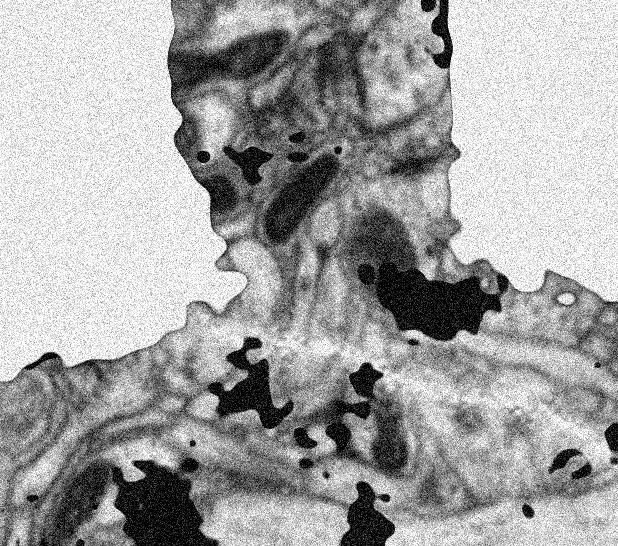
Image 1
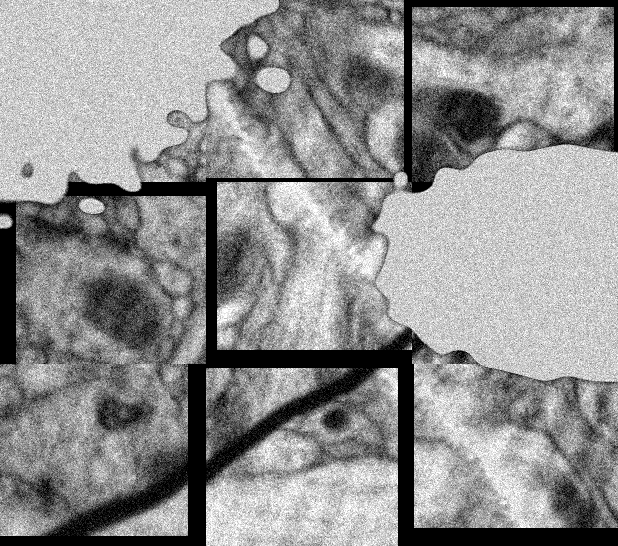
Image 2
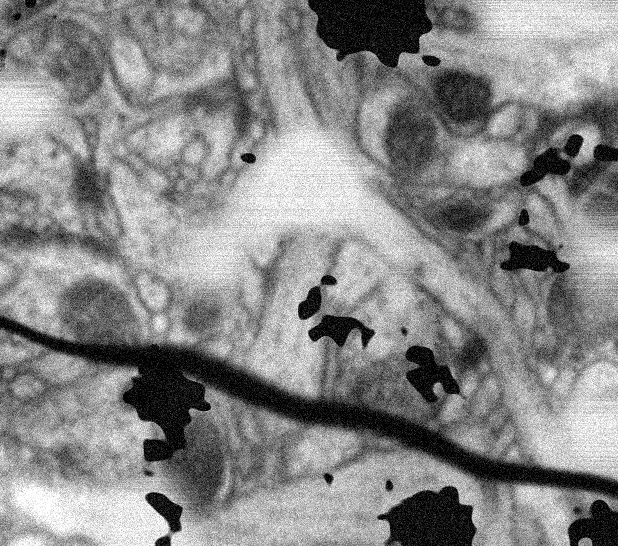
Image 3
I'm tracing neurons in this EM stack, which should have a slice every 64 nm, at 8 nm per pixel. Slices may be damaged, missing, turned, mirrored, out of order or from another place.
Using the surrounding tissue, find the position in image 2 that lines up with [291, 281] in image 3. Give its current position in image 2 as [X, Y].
[315, 239]

